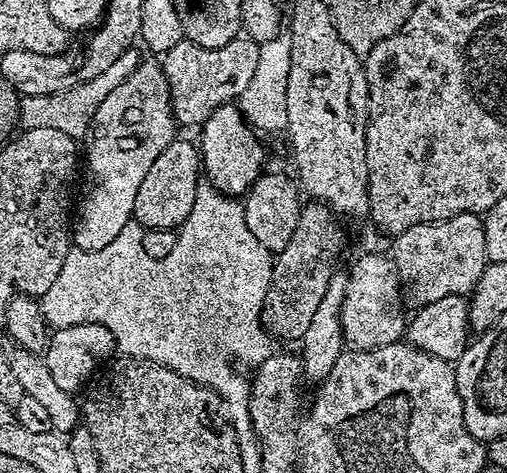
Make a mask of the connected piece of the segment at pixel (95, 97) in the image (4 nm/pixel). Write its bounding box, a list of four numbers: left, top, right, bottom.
[20,47,142,139]

